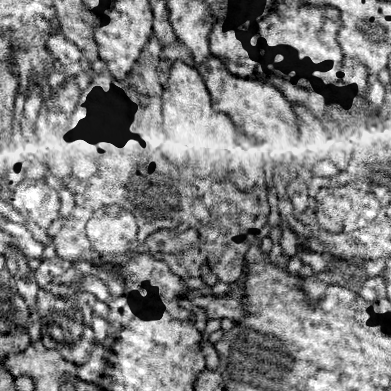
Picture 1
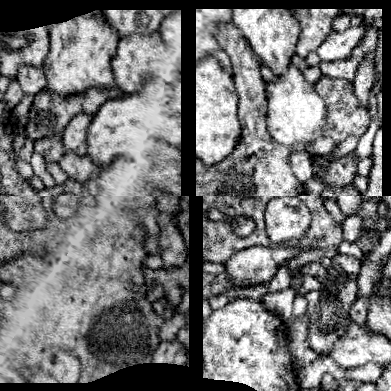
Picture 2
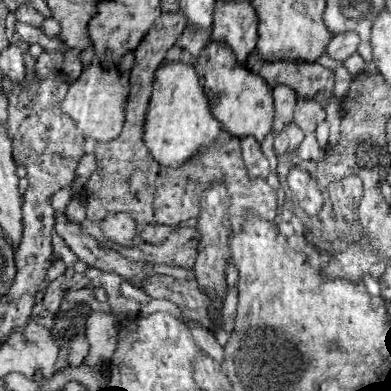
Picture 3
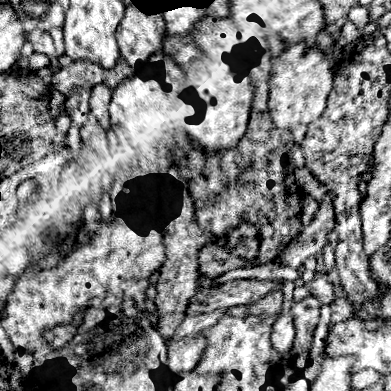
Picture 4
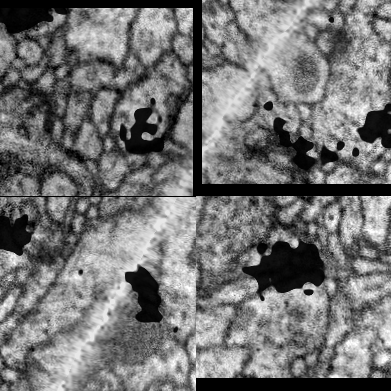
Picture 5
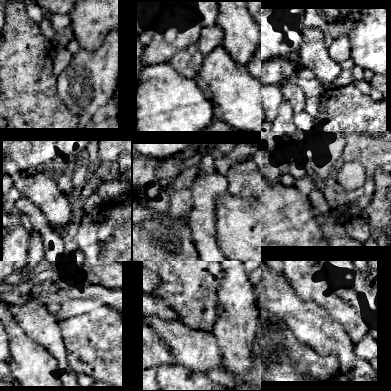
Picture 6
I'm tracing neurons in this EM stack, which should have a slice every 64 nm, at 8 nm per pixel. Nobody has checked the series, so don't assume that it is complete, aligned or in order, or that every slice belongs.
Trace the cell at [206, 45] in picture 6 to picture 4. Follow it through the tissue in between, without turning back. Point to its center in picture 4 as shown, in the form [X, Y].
[183, 49]

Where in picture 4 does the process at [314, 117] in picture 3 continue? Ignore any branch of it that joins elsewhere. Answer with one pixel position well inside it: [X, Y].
[77, 108]

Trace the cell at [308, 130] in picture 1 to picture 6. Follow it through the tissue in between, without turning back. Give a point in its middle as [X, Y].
[269, 94]

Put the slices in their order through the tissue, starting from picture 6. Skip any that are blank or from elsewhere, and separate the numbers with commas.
6, 5, 4, 3, 2, 1

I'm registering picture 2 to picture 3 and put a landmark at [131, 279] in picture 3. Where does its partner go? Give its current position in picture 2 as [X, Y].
[273, 270]

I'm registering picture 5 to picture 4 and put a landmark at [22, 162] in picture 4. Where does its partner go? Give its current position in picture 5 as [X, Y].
[4, 187]

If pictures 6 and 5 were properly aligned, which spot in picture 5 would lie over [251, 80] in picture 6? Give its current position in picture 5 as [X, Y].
[139, 85]

